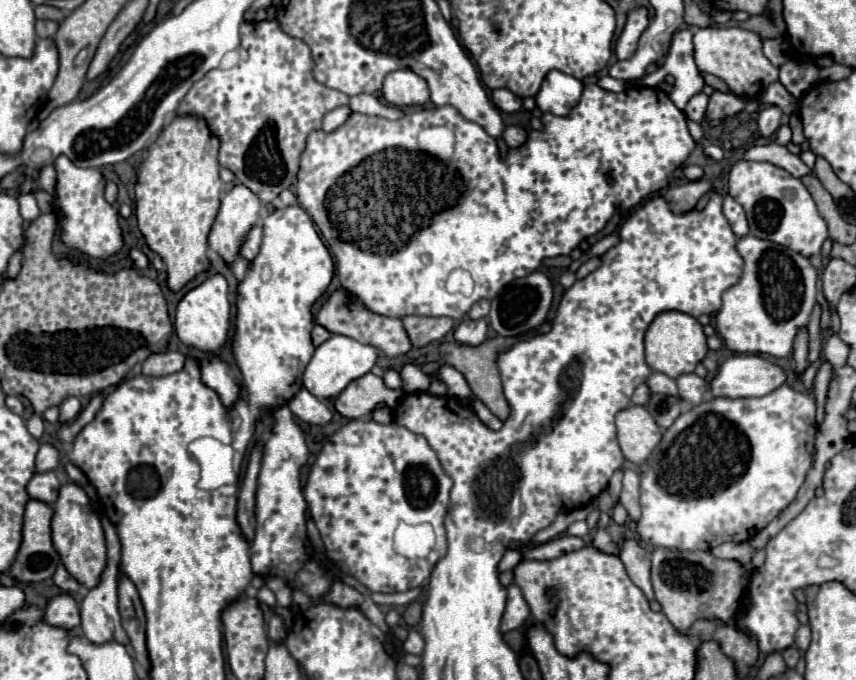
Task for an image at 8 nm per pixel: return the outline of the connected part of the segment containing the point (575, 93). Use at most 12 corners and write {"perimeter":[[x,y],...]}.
{"perimeter":[[551,70],[535,102],[541,112],[569,116],[581,80]]}

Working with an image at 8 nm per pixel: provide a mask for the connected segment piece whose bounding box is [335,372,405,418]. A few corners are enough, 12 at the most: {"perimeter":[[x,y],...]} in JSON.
{"perimeter":[[375,374],[353,380],[337,398],[345,418],[369,416],[377,404],[395,410],[403,390]]}

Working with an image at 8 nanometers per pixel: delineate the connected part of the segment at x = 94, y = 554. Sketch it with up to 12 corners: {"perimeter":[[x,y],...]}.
{"perimeter":[[61,486],[51,530],[67,572],[95,588],[107,566],[101,522],[81,486]]}

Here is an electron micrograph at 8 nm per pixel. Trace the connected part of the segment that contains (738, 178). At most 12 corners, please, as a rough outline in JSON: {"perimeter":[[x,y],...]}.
{"perimeter":[[739,160],[729,196],[751,236],[821,252],[827,224],[799,178]]}

